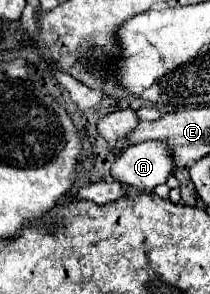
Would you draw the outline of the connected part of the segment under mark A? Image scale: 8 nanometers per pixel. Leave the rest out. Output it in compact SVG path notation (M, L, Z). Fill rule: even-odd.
M148 140L124 150L116 158L110 174L132 188L150 192L158 184L166 184L174 168L176 166L170 154L170 144Z

